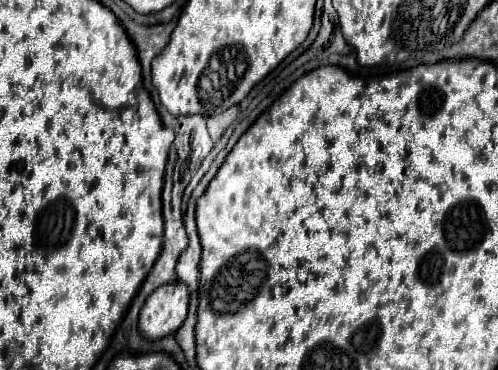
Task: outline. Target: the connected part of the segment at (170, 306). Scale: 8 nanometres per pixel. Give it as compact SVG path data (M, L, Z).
M182 282L160 286L150 294L140 310L140 334L148 340L160 340L174 334L188 312L188 288Z

